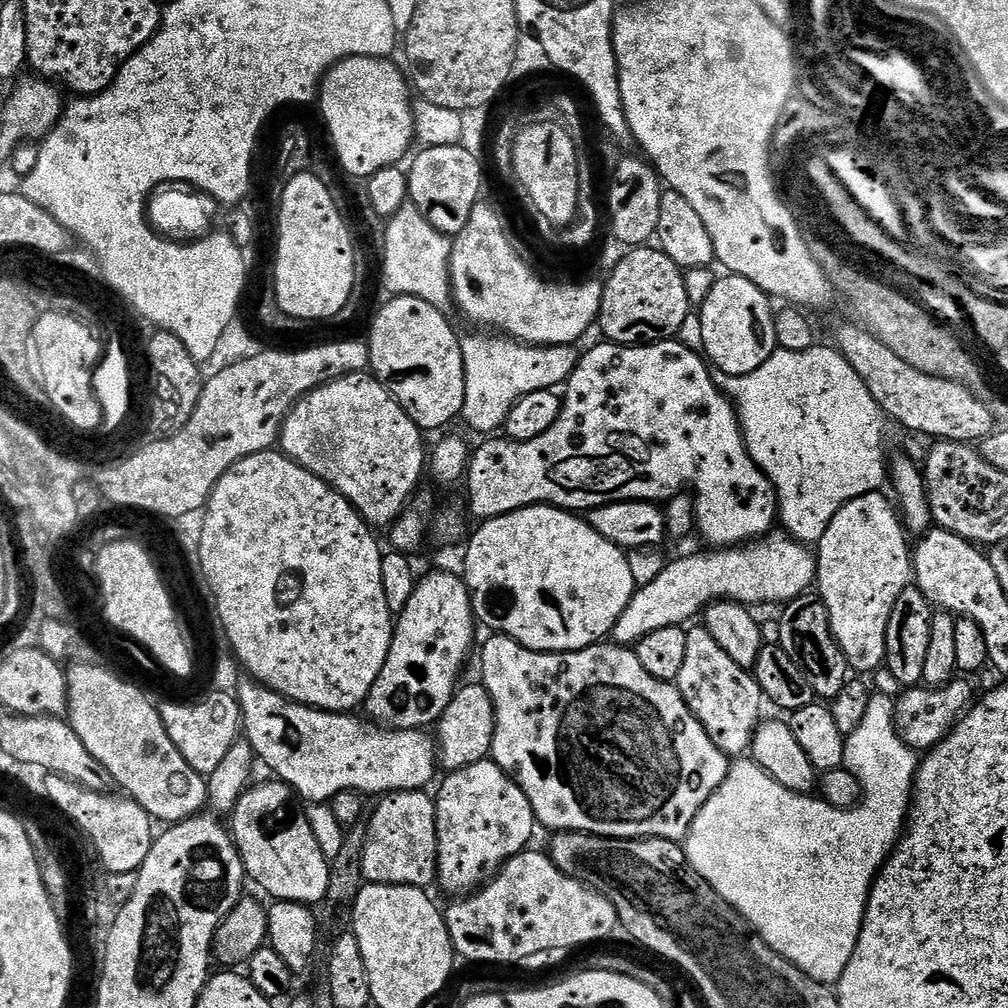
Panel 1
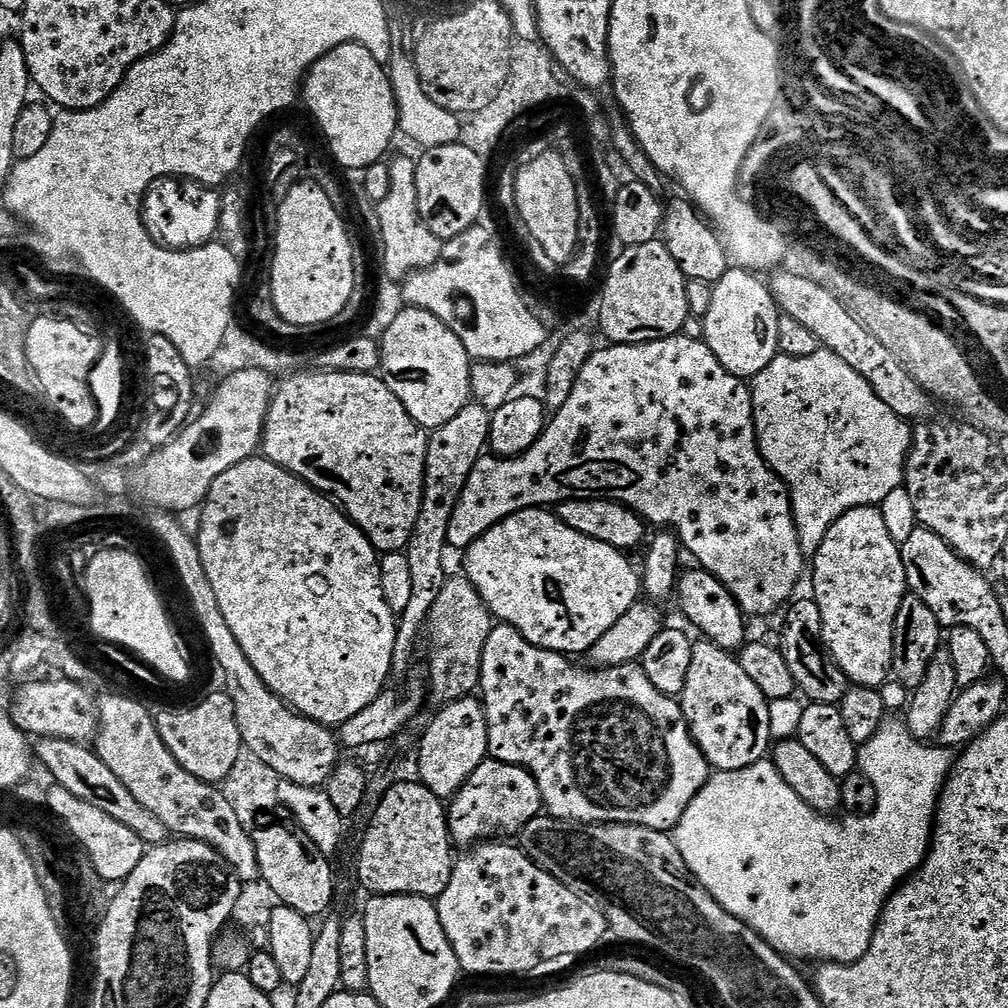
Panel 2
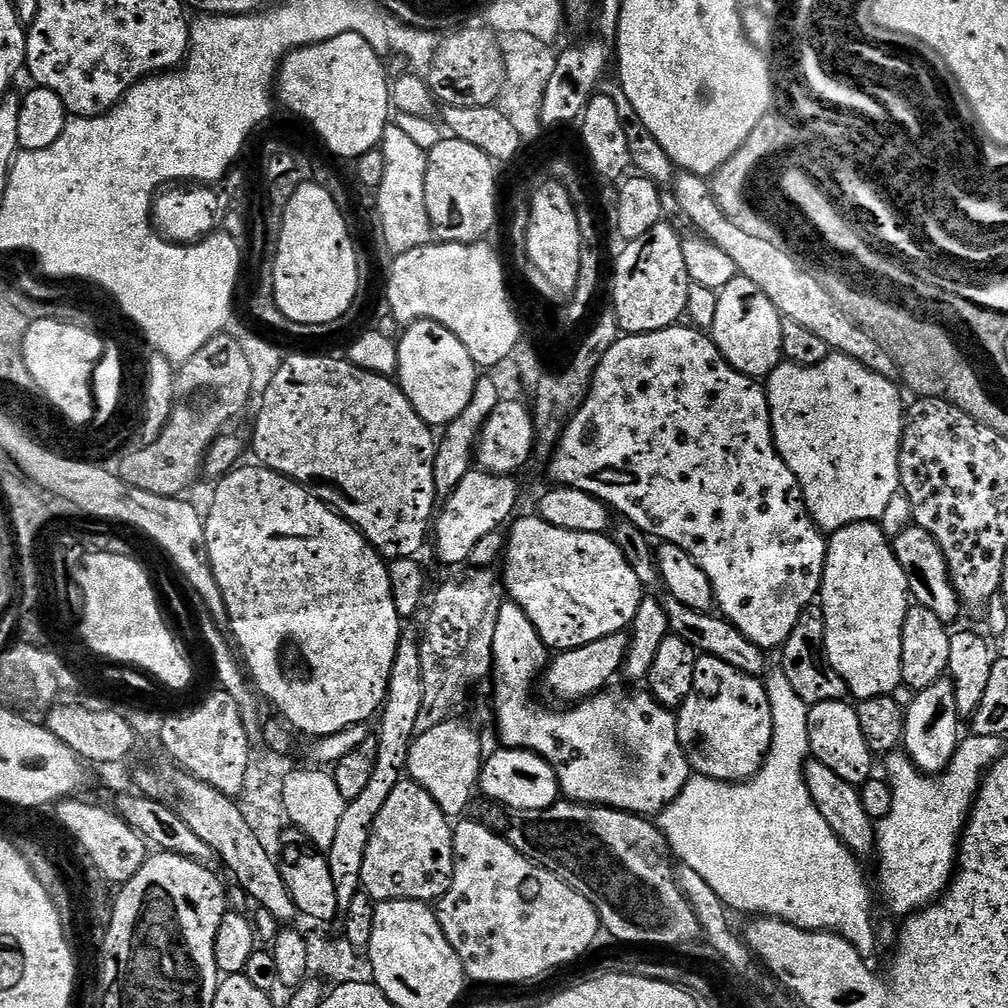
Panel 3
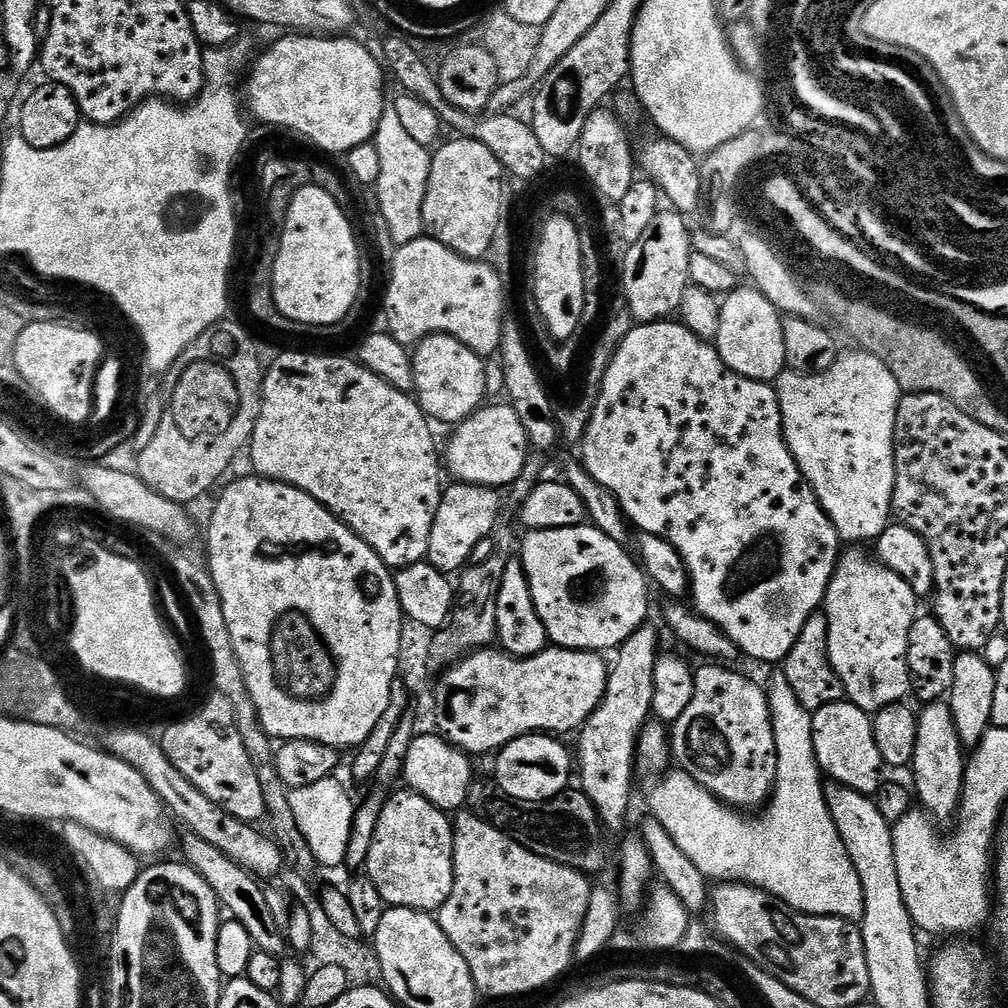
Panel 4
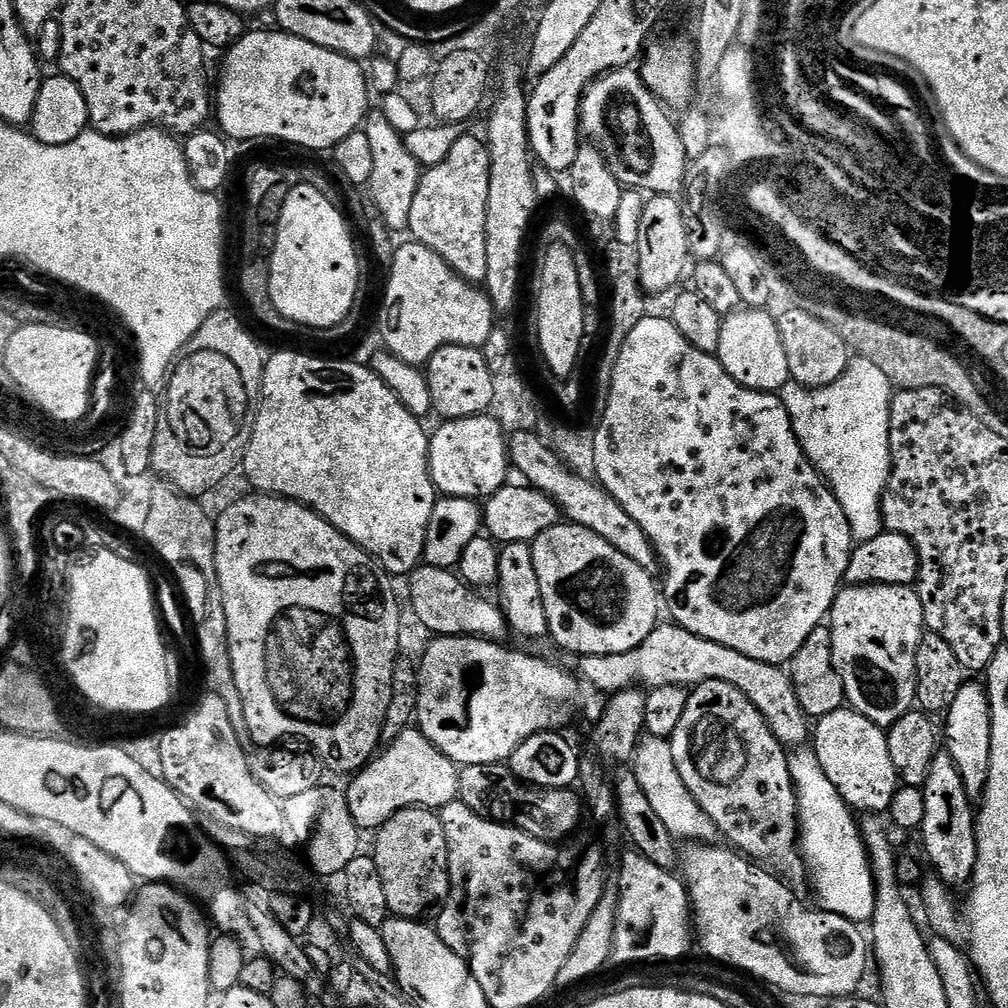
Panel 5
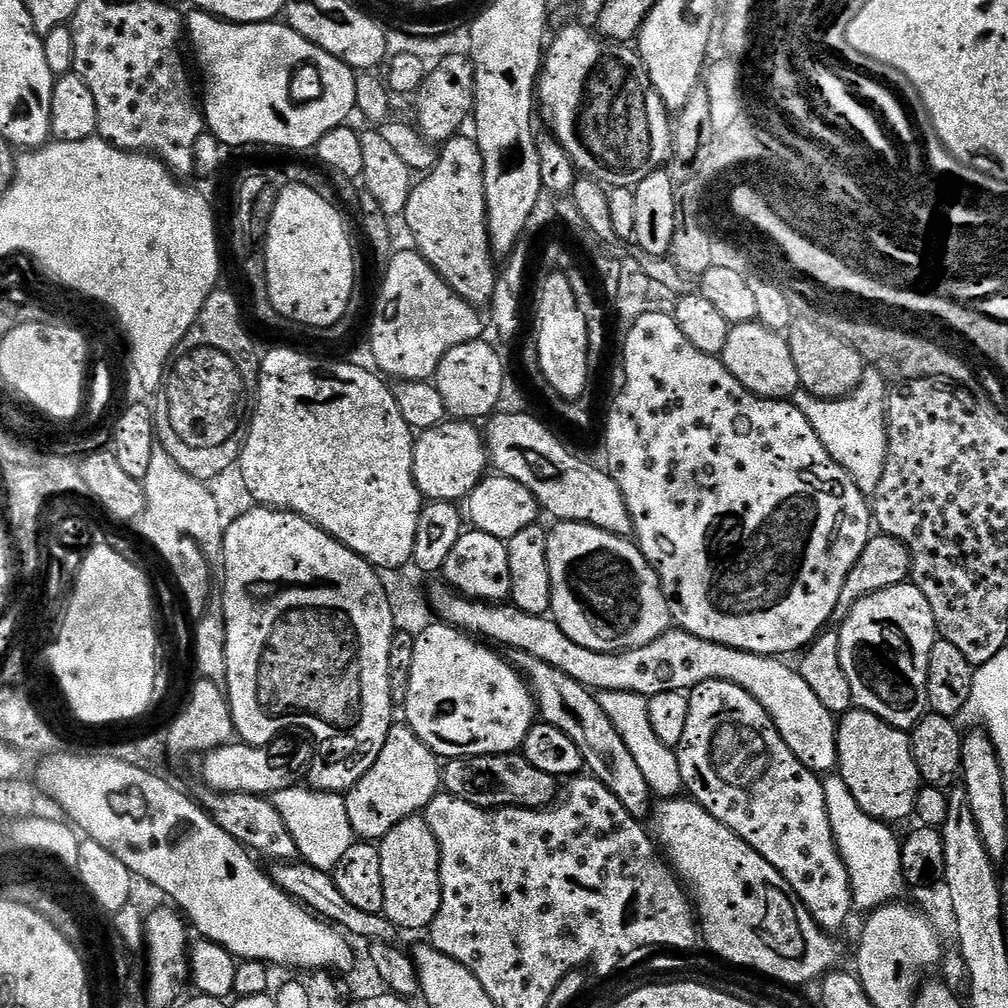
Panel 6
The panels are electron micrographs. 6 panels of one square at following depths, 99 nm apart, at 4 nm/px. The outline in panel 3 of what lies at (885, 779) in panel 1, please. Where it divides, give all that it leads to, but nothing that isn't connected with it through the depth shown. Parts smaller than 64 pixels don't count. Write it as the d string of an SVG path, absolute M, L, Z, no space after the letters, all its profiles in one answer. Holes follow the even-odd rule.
M769 671L766 676L768 701L772 707L772 745L768 747L768 756L759 772L747 782L712 780L709 776L693 775L689 779L687 786L678 794L678 798L674 798L674 802L670 802L664 807L663 812L659 813L658 827L665 838L668 839L668 846L672 850L673 857L680 864L690 866L690 870L702 874L702 878L706 878L707 884L714 889L714 894L718 894L718 898L722 898L724 905L731 909L733 913L756 912L752 914L757 917L774 916L776 919L784 920L787 924L793 924L795 928L809 934L835 934L841 936L843 940L852 943L853 949L861 957L868 958L868 955L875 950L876 944L878 945L878 932L875 927L872 929L872 916L868 913L868 884L864 881L863 870L860 869L861 861L844 845L840 837L834 834L834 830L830 830L826 818L822 818L822 814L818 814L818 806L814 806L814 798L810 798L810 790L806 788L806 782L804 781L806 756L796 752L796 716L803 717L805 715L806 705L802 702L802 698L798 698L798 694L794 694L794 686L790 686L790 678L786 678L784 671L775 671ZM965 735L947 772L937 776L921 772L903 751L896 750L887 757L892 767L894 810L876 824L875 851L878 856L880 852L880 888L900 918L935 904L951 884L958 867L960 837L964 835L976 794L986 770L1005 755L1004 743L998 736Z

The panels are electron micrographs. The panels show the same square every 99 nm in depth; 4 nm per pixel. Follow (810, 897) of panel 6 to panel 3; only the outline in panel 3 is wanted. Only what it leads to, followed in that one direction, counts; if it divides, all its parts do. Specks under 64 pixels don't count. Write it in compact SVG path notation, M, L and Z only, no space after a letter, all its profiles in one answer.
M697 655L694 686L678 709L676 725L693 773L709 776L712 780L747 782L759 772L768 756L768 747L772 745L772 707L768 701L768 689L757 677L748 676L720 658Z

